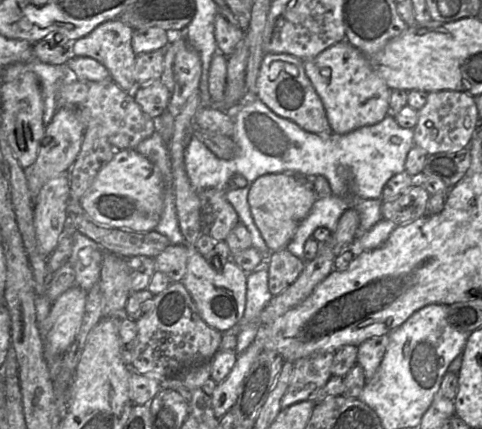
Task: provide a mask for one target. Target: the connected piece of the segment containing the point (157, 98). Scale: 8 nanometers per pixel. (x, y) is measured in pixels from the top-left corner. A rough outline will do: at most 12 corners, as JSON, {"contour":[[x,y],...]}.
{"contour":[[159,79],[138,86],[133,97],[157,120],[171,92]]}

